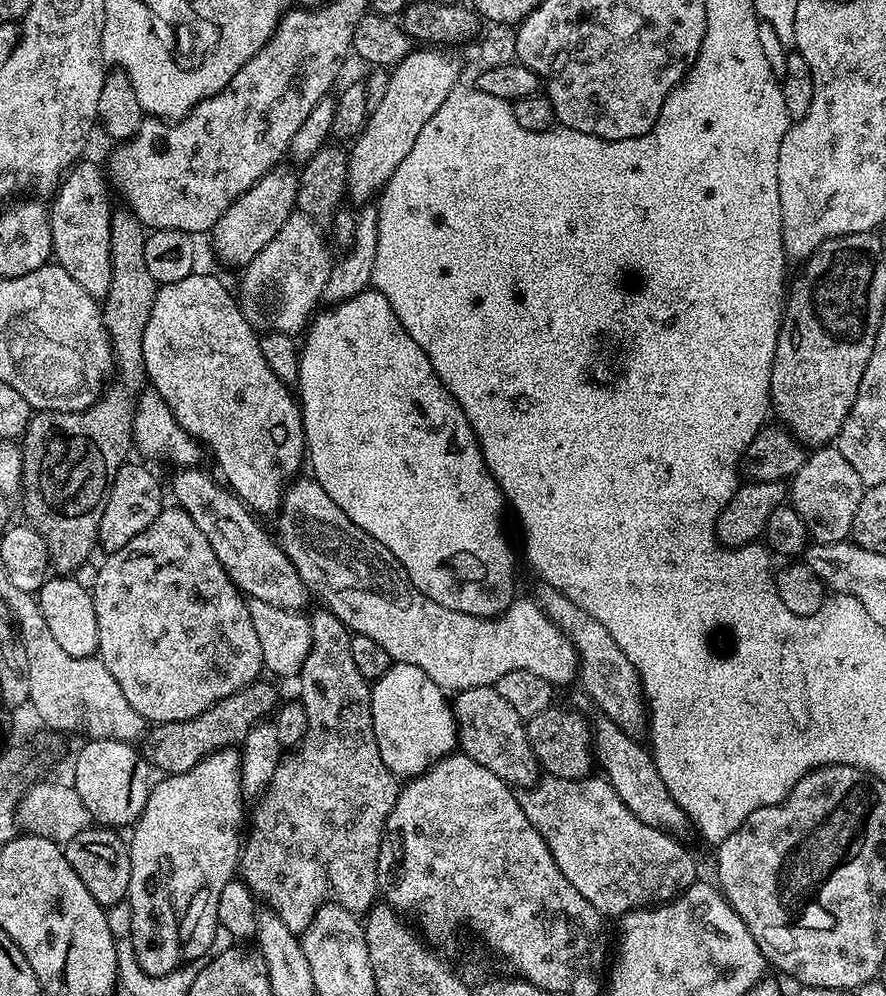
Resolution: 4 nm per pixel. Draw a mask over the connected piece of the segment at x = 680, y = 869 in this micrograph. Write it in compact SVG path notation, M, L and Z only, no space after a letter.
M589 774L582 780L545 775L533 788L523 789L518 799L526 818L530 818L530 826L534 826L534 830L542 834L546 846L550 846L558 870L566 874L570 886L574 886L574 890L578 890L578 894L605 918L619 918L635 908L667 904L697 883L696 860L676 841L679 839L660 828L646 826L642 818L634 818L634 814L626 810L622 798L618 798L608 781L599 775Z

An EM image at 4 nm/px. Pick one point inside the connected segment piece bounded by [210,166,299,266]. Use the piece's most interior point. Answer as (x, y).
(258, 214)

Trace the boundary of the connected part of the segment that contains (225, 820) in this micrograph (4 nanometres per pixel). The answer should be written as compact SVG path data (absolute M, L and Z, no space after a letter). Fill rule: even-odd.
M235 747L223 748L220 752L210 754L202 762L190 766L190 770L177 772L175 774L165 775L160 781L151 785L148 801L142 810L140 819L136 821L131 829L132 840L127 841L128 853L130 854L130 886L126 902L132 907L132 945L134 954L138 958L138 966L146 970L146 974L151 976L165 976L170 974L176 968L182 968L185 964L199 961L211 944L217 927L216 919L218 918L218 894L222 894L222 886L237 875L238 865L240 862L240 853L242 851L242 832L240 836L240 823L245 823L246 808L244 812L244 803L246 797L240 791L240 753Z

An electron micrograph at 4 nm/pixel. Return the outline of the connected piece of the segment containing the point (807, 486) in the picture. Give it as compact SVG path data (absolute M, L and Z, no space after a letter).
M820 446L805 455L804 465L791 476L790 505L801 515L815 543L842 544L852 535L854 514L858 514L858 502L862 502L865 487L862 478L858 478L858 470L842 458L835 446Z

